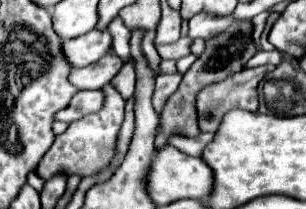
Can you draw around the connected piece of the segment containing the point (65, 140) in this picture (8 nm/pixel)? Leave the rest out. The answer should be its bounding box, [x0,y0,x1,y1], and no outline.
[36,84,126,180]

